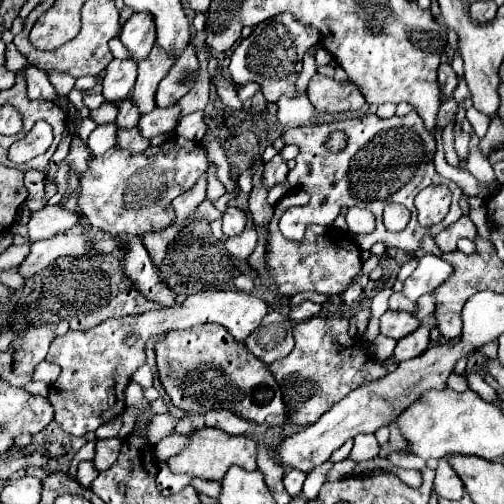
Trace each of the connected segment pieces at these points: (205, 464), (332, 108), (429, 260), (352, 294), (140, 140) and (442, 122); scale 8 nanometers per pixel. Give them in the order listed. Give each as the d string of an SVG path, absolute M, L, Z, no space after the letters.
M203 428L203 430L193 432L187 448L181 454L169 458L167 464L169 464L171 472L175 472L175 474L191 474L191 476L197 476L203 480L221 482L225 472L229 470L229 466L241 466L245 470L257 470L255 446L257 446L255 440L249 436L229 436L227 432L221 432L217 428Z
M319 74L309 82L307 96L319 112L329 112L329 114L359 110L365 104L365 98L359 92L357 84L327 80L325 76Z
M425 254L419 260L415 272L405 280L403 296L411 302L417 302L423 294L431 294L453 274L453 266L433 254Z
M353 282L353 284L349 284L349 288L347 288L345 292L341 292L339 296L341 296L341 302L343 302L343 304L351 306L351 304L359 298L359 294L361 294L361 286L357 284L357 282Z
M137 128L131 130L119 130L117 132L117 144L115 148L127 150L131 154L141 154L145 148L149 148L149 140L145 140Z
M449 100L445 104L441 104L441 110L439 110L439 120L437 120L437 126L447 126L453 118L455 118L455 112L457 112L457 102L455 100Z

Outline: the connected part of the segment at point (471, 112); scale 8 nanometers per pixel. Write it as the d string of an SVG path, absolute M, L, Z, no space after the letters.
M470 107L466 110L466 118L473 125L473 131L481 139L487 133L490 125L489 116L479 112L475 107Z

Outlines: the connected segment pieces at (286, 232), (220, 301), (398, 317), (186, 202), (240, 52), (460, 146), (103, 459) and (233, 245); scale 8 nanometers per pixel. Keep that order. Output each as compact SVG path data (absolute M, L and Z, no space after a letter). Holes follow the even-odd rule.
M409 112L407 116L393 116L393 118L379 118L377 114L365 114L357 118L323 122L323 124L303 126L303 128L287 128L281 134L281 138L285 144L299 146L299 154L295 158L297 166L289 172L287 182L311 194L309 204L299 208L289 208L281 216L279 228L287 240L301 240L309 224L331 226L341 208L359 206L359 208L371 210L377 220L377 228L361 236L359 246L363 250L369 250L375 242L383 242L387 248L417 252L427 234L437 236L437 232L449 228L463 216L459 206L459 196L463 192L457 184L445 180L435 172L433 168L435 138L425 130L423 120L417 112ZM333 132L343 132L347 136L347 146L339 152L331 152L329 148L325 148L325 140ZM431 184L445 184L453 192L453 202L451 202L451 212L445 216L441 224L423 228L417 222L417 210L413 210L413 198L417 196L417 192L421 192L425 186L431 186ZM385 204L401 204L409 208L411 220L405 230L389 232L383 226L381 216L383 216Z
M203 290L197 294L191 294L181 306L175 308L161 308L161 310L149 310L145 314L137 314L137 316L123 316L123 318L111 318L101 322L99 326L91 328L91 330L69 330L63 336L55 336L47 354L47 362L53 362L57 366L61 366L61 374L55 382L49 384L49 402L55 408L55 422L71 436L85 436L87 432L97 430L101 424L121 416L125 412L125 388L129 386L133 374L137 372L137 368L141 364L145 364L145 342L149 338L161 336L165 332L171 330L183 330L183 328L191 328L195 324L205 324L205 322L215 322L225 326L235 340L243 342L253 328L259 326L261 318L267 314L269 306L265 300L253 296L253 294L245 294L239 290ZM131 336L137 336L135 342L129 342Z
M387 310L381 316L381 334L389 336L389 338L395 338L395 340L407 336L409 332L417 330L419 326L421 326L421 322L411 312L393 312L393 310Z
M203 174L189 192L185 192L185 194L181 194L181 196L177 196L173 200L173 208L175 208L175 214L177 214L177 218L175 218L173 224L179 226L189 216L193 216L193 212L197 210L197 206L205 200L205 190L207 190L207 180L205 180L205 174Z
M289 12L275 16L273 20L265 20L257 24L247 40L243 40L233 56L231 56L231 78L237 84L257 82L267 98L267 102L275 102L281 94L295 94L295 78L301 72L301 58L303 52L319 42L321 34L311 24L301 24L299 20L293 20Z
M465 132L455 136L455 150L457 150L459 160L467 160L467 156L469 156L469 142L471 142L471 136L465 134Z
M107 438L107 440L97 440L97 452L93 458L93 466L97 470L107 470L115 464L117 454L121 450L121 440L119 438Z
M247 214L247 226L245 230L239 234L239 236L233 236L233 238L227 238L225 242L225 248L239 260L247 260L249 254L255 250L257 246L257 230L251 222L251 216Z

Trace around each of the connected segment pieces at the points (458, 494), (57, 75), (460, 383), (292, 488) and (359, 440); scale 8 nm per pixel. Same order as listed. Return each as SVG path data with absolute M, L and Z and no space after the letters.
M443 458L439 460L439 466L437 466L433 490L447 500L461 500L465 494L465 486L463 486L461 478L455 474L455 470L449 466L449 462Z
M57 70L49 72L49 80L51 80L51 84L57 88L57 92L61 96L67 96L69 90L75 86L75 78L73 76L69 76L65 72L57 72Z
M451 374L449 380L447 380L447 388L455 390L455 392L465 392L465 390L469 390L469 384L467 384L467 378Z
M289 470L285 474L285 490L291 494L291 496L297 496L303 488L303 480L305 480L307 474L299 472L299 470Z
M361 434L361 436L355 436L355 446L349 454L349 460L361 462L377 454L379 454L379 442L375 440L375 434Z

